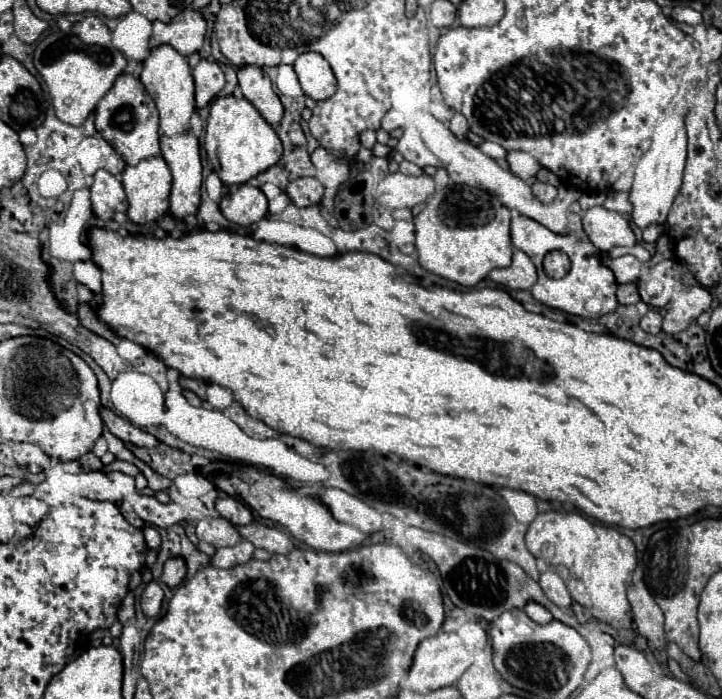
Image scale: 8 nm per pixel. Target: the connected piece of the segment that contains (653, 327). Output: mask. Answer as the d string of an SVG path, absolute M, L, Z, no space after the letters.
M649 309L649 313L641 317L641 329L647 333L659 333L661 321L663 321L663 317L655 309Z

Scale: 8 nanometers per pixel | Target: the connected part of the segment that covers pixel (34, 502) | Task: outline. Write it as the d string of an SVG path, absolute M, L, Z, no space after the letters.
M19 497L13 501L13 519L29 527L35 527L47 513L49 507L37 497Z

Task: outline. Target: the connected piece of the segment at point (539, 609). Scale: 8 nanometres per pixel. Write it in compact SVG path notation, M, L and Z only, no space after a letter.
M529 601L523 611L525 611L535 623L541 623L541 625L545 625L545 623L549 623L549 621L553 619L553 615L551 615L543 605L539 605L539 603L535 603L535 601Z

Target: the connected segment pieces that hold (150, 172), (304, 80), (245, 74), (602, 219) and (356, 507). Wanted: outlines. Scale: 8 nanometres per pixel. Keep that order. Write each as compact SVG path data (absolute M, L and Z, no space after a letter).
M163 157L143 159L137 165L127 165L121 173L127 193L127 217L133 223L149 223L169 211L171 171Z
M303 53L293 63L303 93L315 101L329 99L337 89L337 79L329 63L319 53Z
M245 65L237 71L237 79L243 95L259 109L259 113L271 125L277 127L283 117L283 103L275 95L269 75L255 65Z
M599 205L583 211L581 219L583 219L583 229L589 235L589 241L601 251L609 251L615 245L631 247L637 243L629 227L629 221L615 211L609 211Z
M327 487L327 489L323 489L319 499L321 499L321 503L325 503L329 507L333 517L341 523L349 523L367 535L383 529L381 513L377 509L369 507L367 503L363 503L361 499L357 499L355 495L349 495L347 491Z

